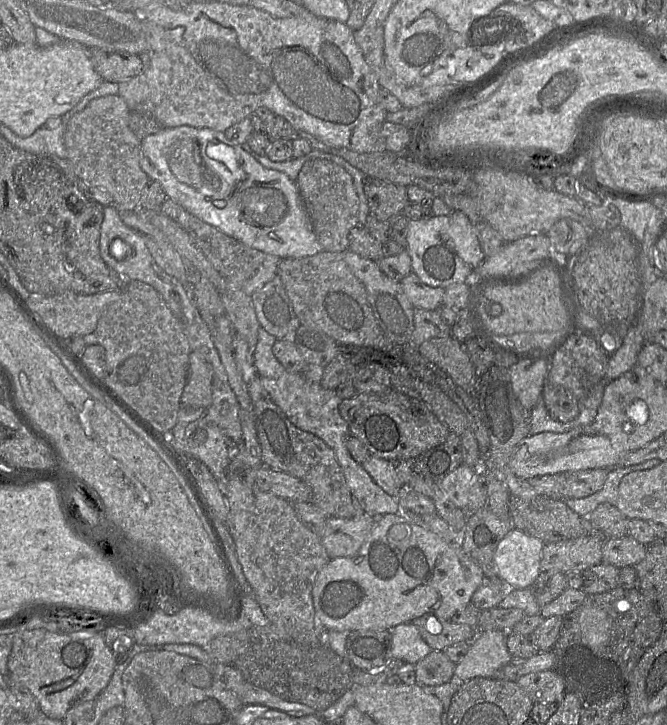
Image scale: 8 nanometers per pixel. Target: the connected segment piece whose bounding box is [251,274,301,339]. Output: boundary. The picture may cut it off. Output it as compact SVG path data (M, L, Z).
M279 275L251 298L261 327L277 339L288 338L301 325Z

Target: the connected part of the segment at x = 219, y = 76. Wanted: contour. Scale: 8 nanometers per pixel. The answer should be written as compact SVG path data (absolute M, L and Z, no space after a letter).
M221 1L191 2L183 11L174 11L165 5L159 5L146 12L140 13L140 15L142 16L142 20L153 22L166 29L183 27L184 45L193 58L223 91L231 95L238 102L252 108L252 111L257 107L266 107L276 116L285 118L294 128L312 135L332 148L346 148L357 153L385 151L385 142L384 138L381 136L381 128L388 112L385 110L380 100L379 91L381 88L378 78L365 61L361 49L356 44L354 31L352 31L346 23L317 17L311 12L307 16L276 18L263 10L248 5L231 5Z

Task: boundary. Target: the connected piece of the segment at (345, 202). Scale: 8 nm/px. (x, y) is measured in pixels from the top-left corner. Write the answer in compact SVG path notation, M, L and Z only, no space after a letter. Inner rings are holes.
M311 159L302 166L295 182L323 250L329 252L348 250L349 232L358 224L359 211L359 199L351 175L332 161Z

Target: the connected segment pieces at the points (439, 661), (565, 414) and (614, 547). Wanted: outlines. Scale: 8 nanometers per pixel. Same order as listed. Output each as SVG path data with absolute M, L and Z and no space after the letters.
M431 650L414 665L416 683L420 685L440 685L454 676L455 663L443 651Z
M547 379L543 387L542 399L549 415L555 420L569 422L579 415L579 399L570 390L551 384Z
M628 534L621 538L605 539L602 545L602 562L619 569L635 566L646 555L647 546L637 542Z

